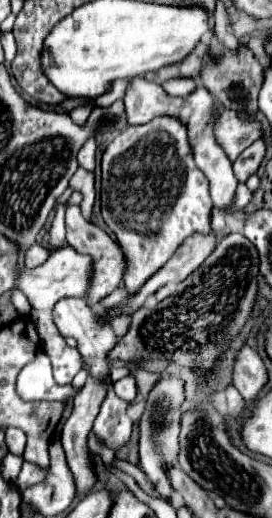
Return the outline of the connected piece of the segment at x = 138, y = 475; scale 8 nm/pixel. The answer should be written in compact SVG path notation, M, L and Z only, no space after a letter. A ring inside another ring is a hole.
M113 461L121 471L125 471L125 473L129 473L131 477L135 477L137 479L137 483L149 493L149 495L153 495L153 497L159 497L157 493L155 493L155 489L153 489L153 485L147 481L147 477L145 477L145 473L139 469L139 467L135 467L135 465L131 465L131 463L125 463L125 461Z

